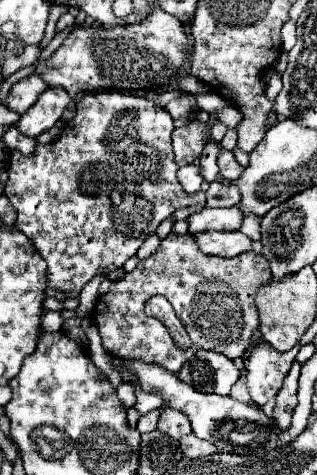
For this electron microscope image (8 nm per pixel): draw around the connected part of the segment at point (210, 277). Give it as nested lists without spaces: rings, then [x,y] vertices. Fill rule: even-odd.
[[[170,233],[160,241],[154,255],[138,261],[138,267],[132,273],[126,273],[120,281],[110,285],[110,291],[96,303],[92,319],[100,331],[102,347],[108,353],[160,363],[168,371],[178,373],[184,361],[188,361],[198,349],[212,349],[230,359],[242,357],[252,343],[254,329],[258,327],[254,295],[258,287],[270,279],[270,263],[254,251],[240,253],[232,259],[206,255],[198,249],[198,243],[190,233]],[[152,295],[164,295],[172,303],[192,339],[188,349],[178,349],[168,335],[166,325],[144,313],[144,303]]]

